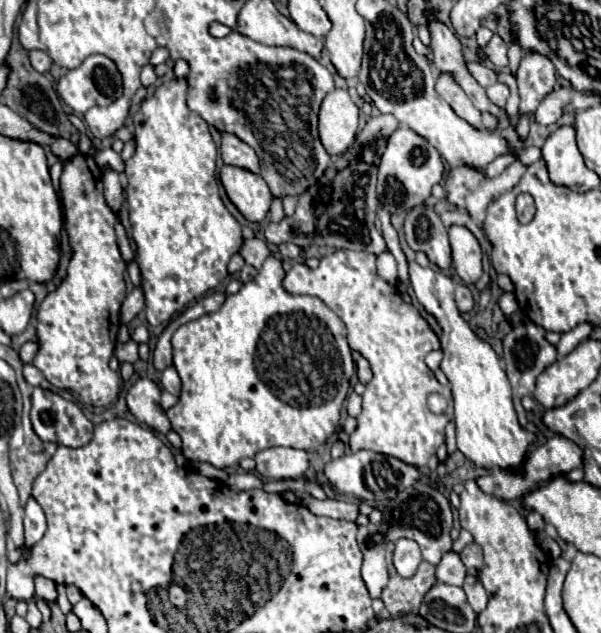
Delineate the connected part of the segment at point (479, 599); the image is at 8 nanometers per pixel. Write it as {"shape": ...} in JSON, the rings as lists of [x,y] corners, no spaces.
{"shape":[[[468,576],[466,580],[464,580],[464,592],[466,592],[466,596],[468,596],[468,602],[472,604],[472,608],[474,608],[474,612],[478,614],[478,612],[482,612],[484,608],[486,608],[486,602],[488,602],[488,596],[486,596],[486,590],[484,590],[484,586],[480,584],[480,580],[476,578],[476,576]]]}

